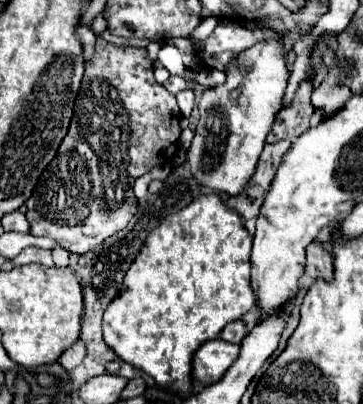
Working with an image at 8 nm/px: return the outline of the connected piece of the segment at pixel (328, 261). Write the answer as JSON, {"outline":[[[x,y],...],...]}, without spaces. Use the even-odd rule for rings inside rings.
{"outline":[[[325,232],[319,234],[319,238],[315,238],[315,242],[311,242],[311,246],[307,246],[307,268],[305,272],[311,278],[325,278],[331,280],[333,278],[333,258],[329,250],[323,250],[323,238],[327,238]]]}

